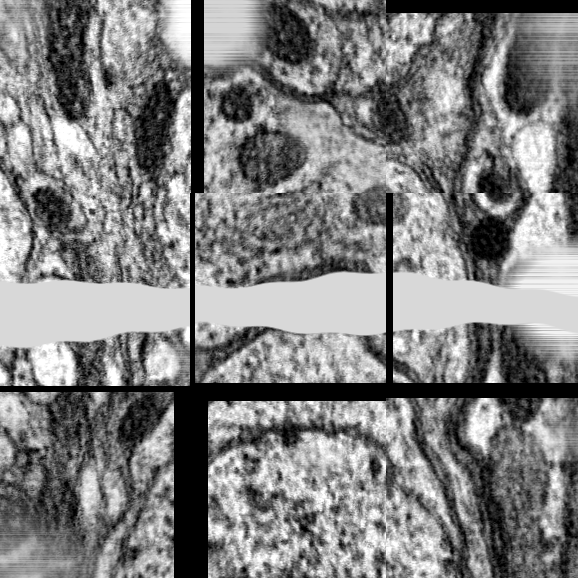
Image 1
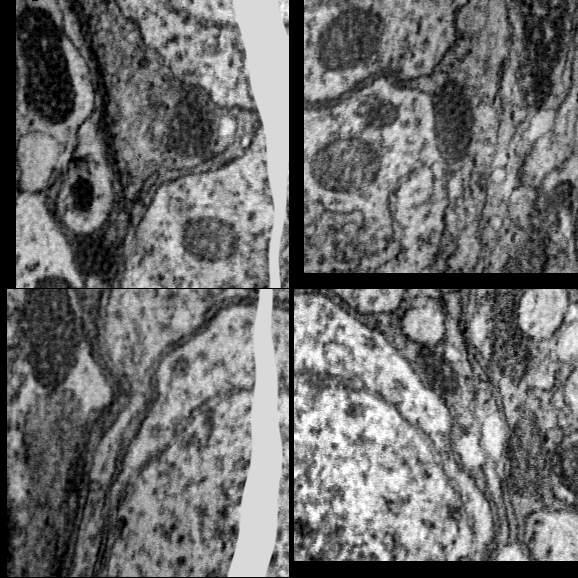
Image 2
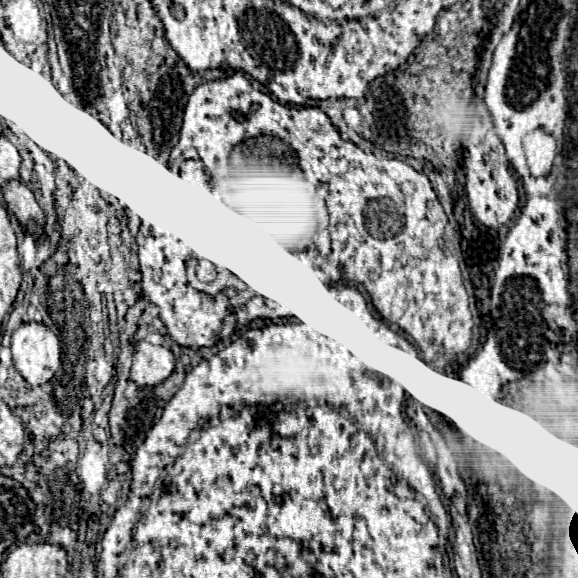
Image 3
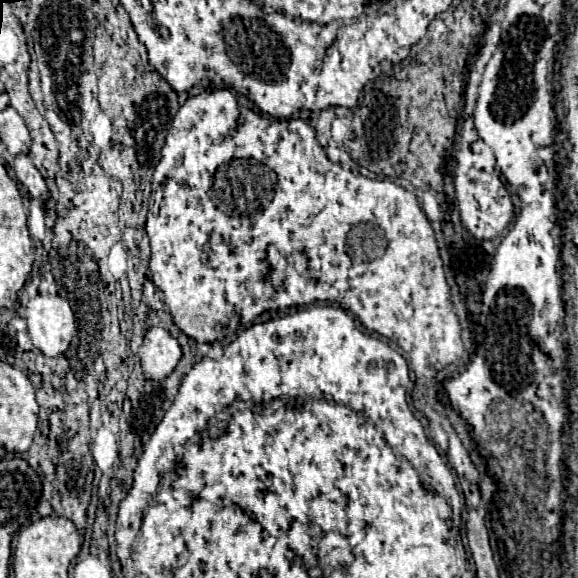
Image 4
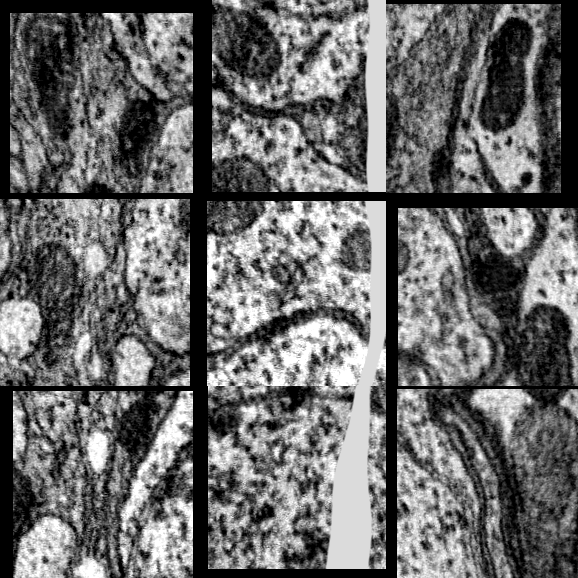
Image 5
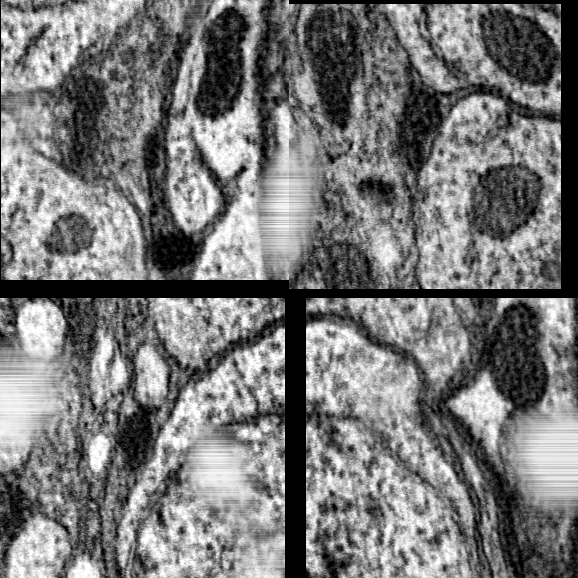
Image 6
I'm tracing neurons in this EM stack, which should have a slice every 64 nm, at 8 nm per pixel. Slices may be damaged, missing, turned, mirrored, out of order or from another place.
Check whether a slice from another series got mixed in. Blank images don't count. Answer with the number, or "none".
none

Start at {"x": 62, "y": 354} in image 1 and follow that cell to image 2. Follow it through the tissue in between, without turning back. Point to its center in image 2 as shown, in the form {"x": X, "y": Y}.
{"x": 539, "y": 312}

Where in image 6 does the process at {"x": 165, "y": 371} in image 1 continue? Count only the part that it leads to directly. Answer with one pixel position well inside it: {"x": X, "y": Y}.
{"x": 152, "y": 370}

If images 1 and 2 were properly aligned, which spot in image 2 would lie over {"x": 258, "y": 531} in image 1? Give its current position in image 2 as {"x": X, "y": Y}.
{"x": 353, "y": 482}

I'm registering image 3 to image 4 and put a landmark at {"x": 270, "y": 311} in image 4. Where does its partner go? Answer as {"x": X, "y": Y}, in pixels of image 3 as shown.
{"x": 263, "y": 322}

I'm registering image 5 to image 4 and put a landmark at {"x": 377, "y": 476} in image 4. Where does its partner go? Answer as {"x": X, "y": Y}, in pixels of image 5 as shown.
{"x": 403, "y": 480}

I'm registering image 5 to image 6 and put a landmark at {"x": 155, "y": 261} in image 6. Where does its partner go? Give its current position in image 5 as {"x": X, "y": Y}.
{"x": 475, "y": 286}

